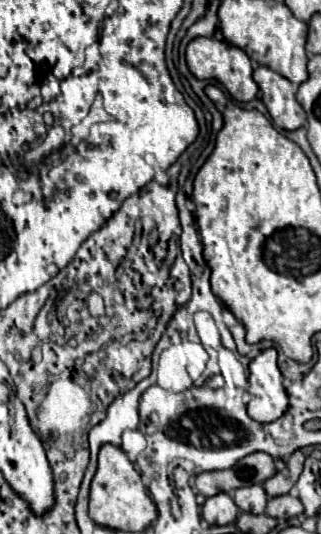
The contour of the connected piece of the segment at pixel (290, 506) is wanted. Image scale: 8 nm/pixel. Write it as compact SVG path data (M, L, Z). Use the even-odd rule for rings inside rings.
M291 494L275 496L275 498L269 498L265 514L271 518L293 518L303 514L303 504L297 496L291 496Z

